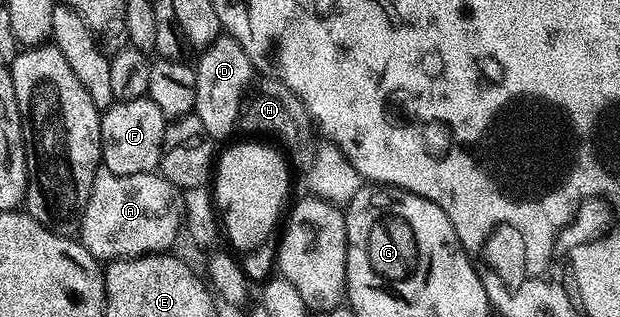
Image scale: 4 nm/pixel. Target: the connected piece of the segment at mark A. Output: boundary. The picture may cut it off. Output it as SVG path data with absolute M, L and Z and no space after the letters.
M100 166L77 235L94 259L136 259L138 255L170 252L175 238L181 235L182 223L183 192L166 177L155 171L118 175Z

